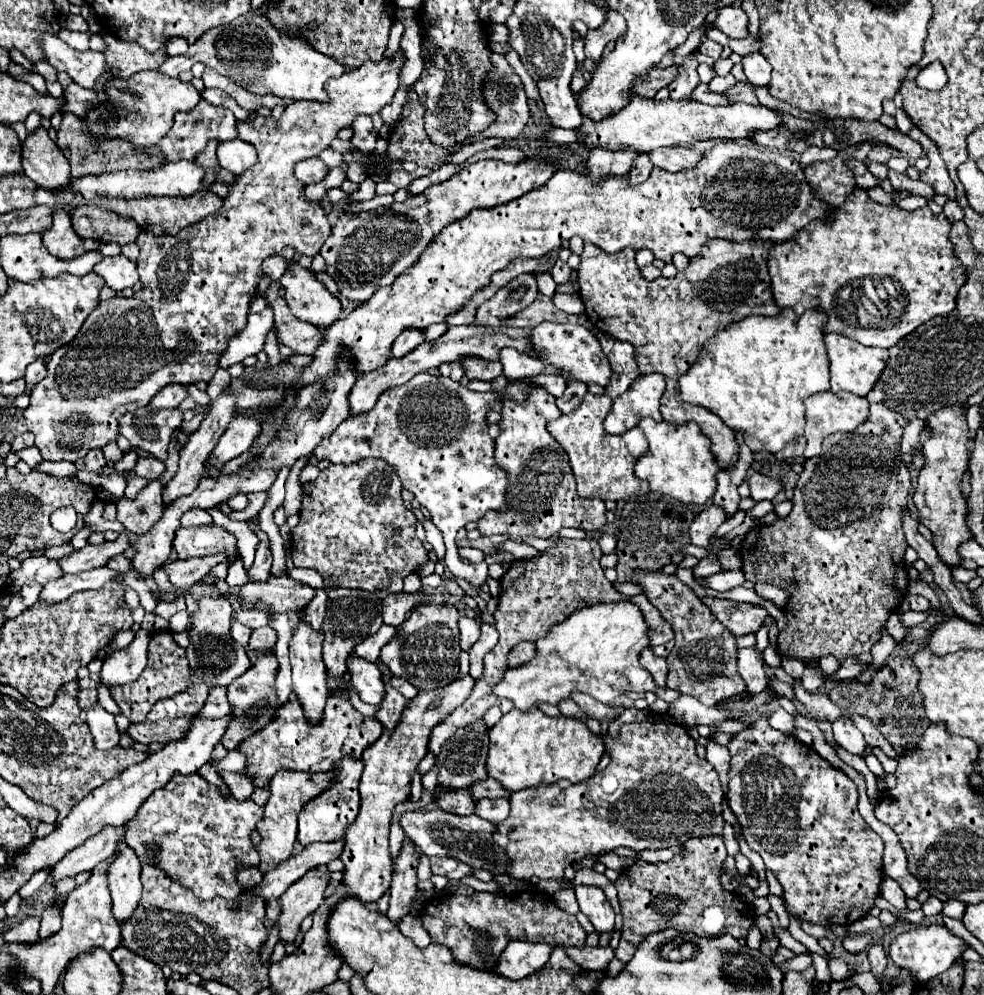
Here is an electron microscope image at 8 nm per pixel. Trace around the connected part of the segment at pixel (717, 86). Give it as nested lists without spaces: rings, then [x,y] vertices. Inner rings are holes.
[[[729,73],[725,76],[715,76],[712,81],[708,84],[711,91],[714,92],[723,92],[726,89],[732,87],[737,80],[734,78],[734,76]]]

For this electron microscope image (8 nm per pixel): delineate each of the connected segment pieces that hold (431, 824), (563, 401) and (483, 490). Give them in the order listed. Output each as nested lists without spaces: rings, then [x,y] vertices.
[[[432,809],[432,811],[412,811],[402,815],[400,819],[406,835],[414,841],[414,845],[420,847],[420,851],[428,857],[440,855],[440,857],[454,857],[474,869],[486,869],[492,873],[492,877],[504,875],[506,865],[510,863],[510,857],[506,857],[506,851],[498,845],[494,845],[492,833],[496,829],[494,823],[470,815],[470,817],[460,817],[446,813],[442,809]]]
[[[572,381],[572,383],[568,383],[564,395],[562,395],[560,399],[556,399],[558,409],[560,409],[562,413],[570,413],[570,411],[578,409],[578,405],[580,405],[580,401],[582,401],[582,397],[584,397],[586,391],[588,391],[588,387],[582,385],[582,381]]]
[[[420,373],[400,387],[386,389],[378,397],[374,409],[370,409],[368,413],[352,415],[346,421],[342,421],[342,425],[338,425],[338,429],[314,449],[314,455],[318,459],[328,459],[330,463],[340,465],[352,465],[364,457],[376,457],[390,463],[398,473],[404,489],[414,493],[416,501],[432,515],[432,523],[440,529],[446,543],[444,563],[448,571],[454,577],[468,579],[476,589],[486,583],[488,567],[464,563],[460,559],[456,547],[456,533],[464,529],[470,521],[480,521],[488,511],[502,513],[508,509],[506,505],[508,473],[494,459],[494,439],[490,439],[486,425],[486,413],[490,411],[492,403],[496,403],[494,391],[474,393],[448,377],[442,375],[434,377],[430,373]]]

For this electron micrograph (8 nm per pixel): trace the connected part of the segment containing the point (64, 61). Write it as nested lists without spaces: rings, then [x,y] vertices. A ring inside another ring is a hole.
[[[44,33],[44,37],[42,37],[42,49],[44,49],[48,61],[50,61],[58,71],[66,71],[66,73],[68,73],[78,85],[82,85],[84,89],[94,89],[96,81],[102,79],[104,75],[108,77],[104,89],[108,87],[108,83],[110,83],[112,79],[118,79],[118,69],[110,69],[110,67],[106,65],[104,53],[96,53],[96,51],[90,51],[90,49],[88,49],[88,51],[76,51],[76,49],[68,47],[62,39],[58,39],[58,37],[54,37],[54,35],[50,37],[50,33]]]

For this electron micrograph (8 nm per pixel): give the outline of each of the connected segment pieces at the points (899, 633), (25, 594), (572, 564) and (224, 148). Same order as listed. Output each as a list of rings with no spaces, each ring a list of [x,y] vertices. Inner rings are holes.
[[[894,613],[894,615],[888,617],[888,621],[886,621],[886,631],[892,635],[892,639],[894,639],[896,643],[902,643],[902,641],[904,641],[904,637],[906,637],[906,627],[902,625],[898,613]]]
[[[30,581],[30,583],[26,583],[24,587],[22,587],[22,599],[24,599],[24,605],[26,607],[32,607],[36,601],[38,601],[38,595],[40,595],[40,591],[42,591],[42,585],[38,585],[36,581]]]
[[[562,539],[548,551],[540,553],[538,557],[514,561],[510,569],[502,575],[500,585],[500,597],[498,607],[494,611],[496,629],[500,633],[498,643],[490,653],[484,657],[484,677],[474,685],[470,697],[446,717],[440,725],[434,727],[430,735],[430,751],[440,753],[440,747],[446,739],[450,739],[456,729],[466,727],[480,719],[492,705],[502,707],[502,699],[494,697],[490,689],[502,681],[506,669],[508,669],[508,653],[514,649],[514,645],[522,641],[538,641],[546,637],[546,633],[560,621],[564,621],[572,611],[584,607],[584,605],[596,605],[596,603],[608,603],[608,601],[624,601],[626,597],[620,595],[612,583],[604,577],[604,571],[600,569],[600,557],[602,551],[598,547],[598,541],[594,539]]]
[[[242,139],[224,141],[218,145],[218,161],[220,161],[222,169],[226,169],[234,175],[242,175],[250,167],[254,167],[256,149]]]

